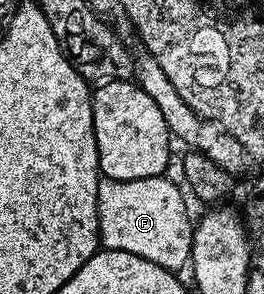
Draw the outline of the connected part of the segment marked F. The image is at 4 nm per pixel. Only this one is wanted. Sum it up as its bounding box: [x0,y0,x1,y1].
[97,176,193,272]

